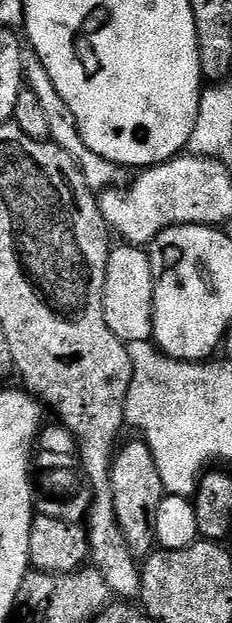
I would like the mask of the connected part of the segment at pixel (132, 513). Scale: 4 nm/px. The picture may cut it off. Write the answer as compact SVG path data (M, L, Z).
M144 441L136 442L127 444L122 451L120 448L113 460L113 504L127 545L131 545L134 555L145 557L157 547L155 513L159 513L159 505L167 492L151 449Z

